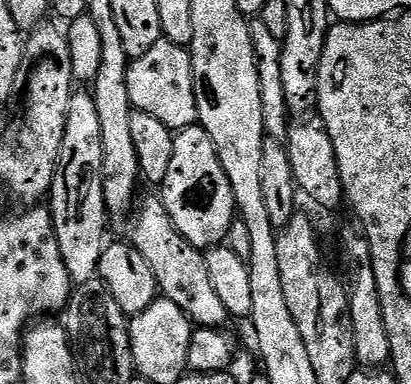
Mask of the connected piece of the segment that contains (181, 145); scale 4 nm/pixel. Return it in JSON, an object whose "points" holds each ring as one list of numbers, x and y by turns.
{"points":[[200,125,187,126,175,135,170,172,166,172,158,197,166,212,170,212,174,228,178,228,181,236,194,244,194,248,207,252,227,239,232,223,238,218,234,192,230,188,230,180,226,180,226,172,222,172,214,140,210,140]]}

